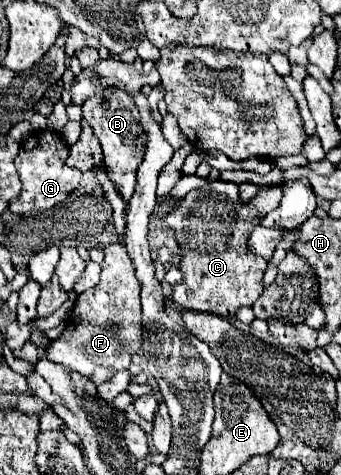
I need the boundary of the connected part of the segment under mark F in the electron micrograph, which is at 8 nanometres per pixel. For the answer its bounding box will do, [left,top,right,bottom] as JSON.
[47,244,143,386]

